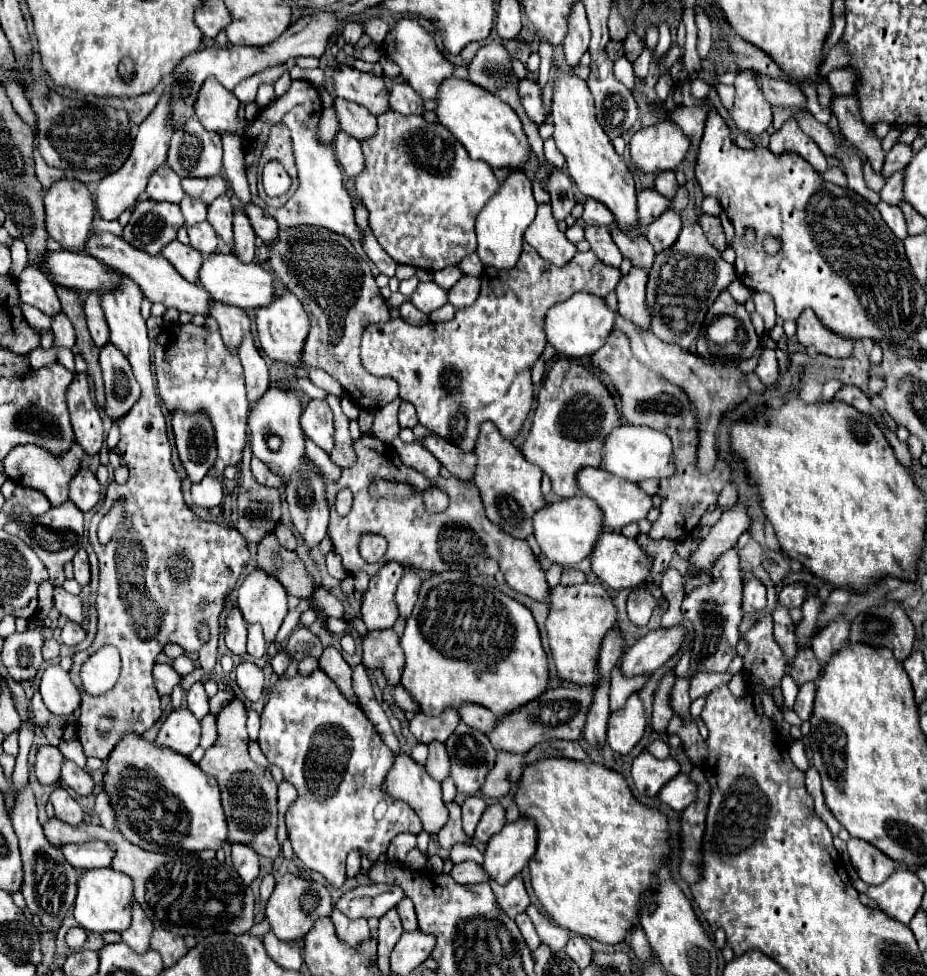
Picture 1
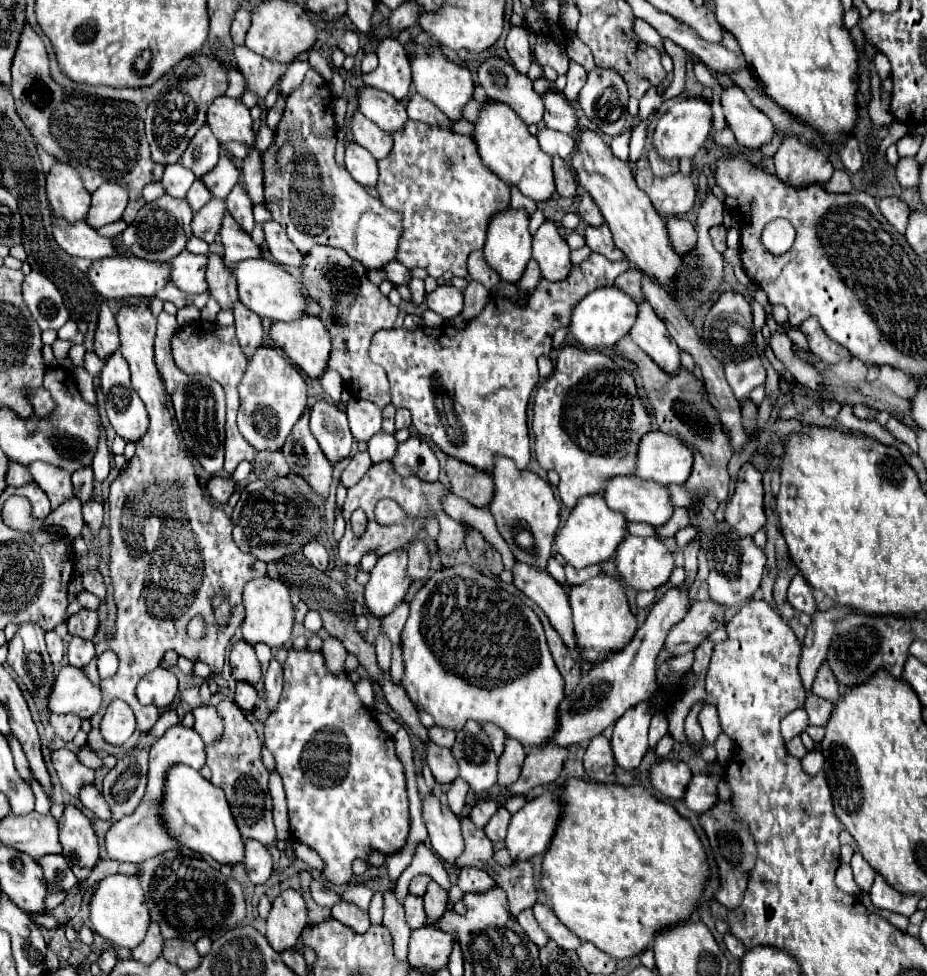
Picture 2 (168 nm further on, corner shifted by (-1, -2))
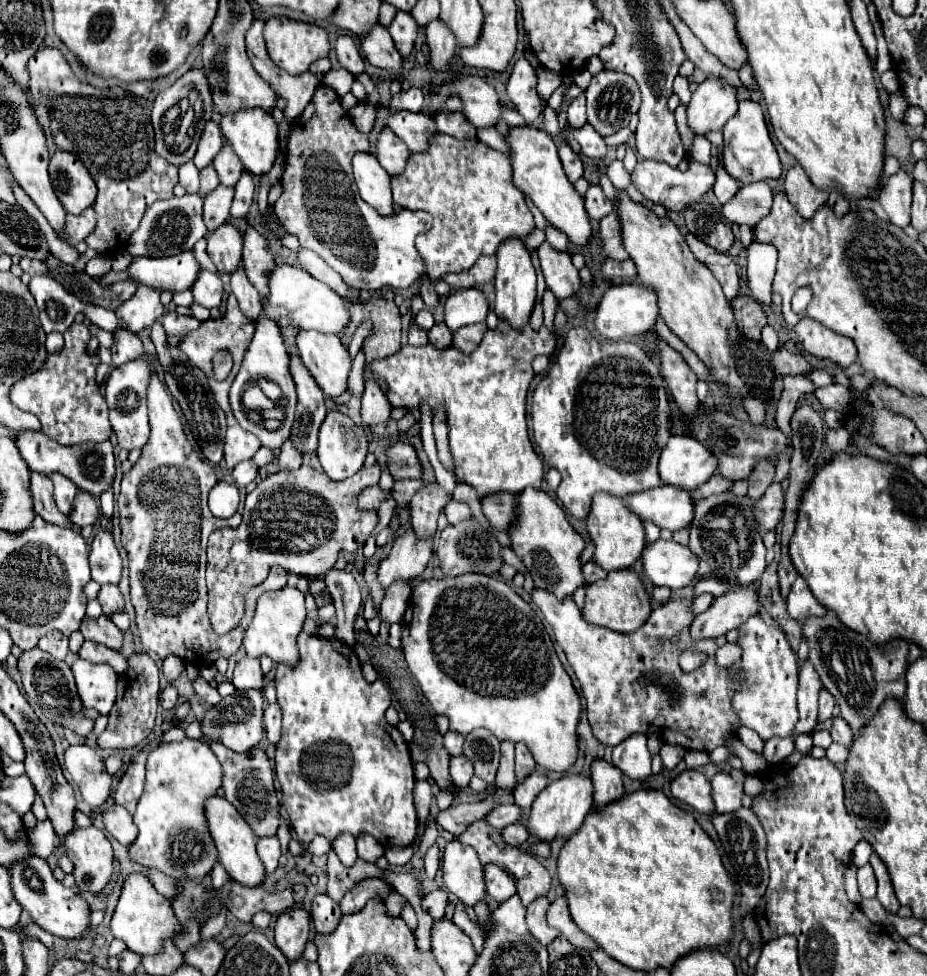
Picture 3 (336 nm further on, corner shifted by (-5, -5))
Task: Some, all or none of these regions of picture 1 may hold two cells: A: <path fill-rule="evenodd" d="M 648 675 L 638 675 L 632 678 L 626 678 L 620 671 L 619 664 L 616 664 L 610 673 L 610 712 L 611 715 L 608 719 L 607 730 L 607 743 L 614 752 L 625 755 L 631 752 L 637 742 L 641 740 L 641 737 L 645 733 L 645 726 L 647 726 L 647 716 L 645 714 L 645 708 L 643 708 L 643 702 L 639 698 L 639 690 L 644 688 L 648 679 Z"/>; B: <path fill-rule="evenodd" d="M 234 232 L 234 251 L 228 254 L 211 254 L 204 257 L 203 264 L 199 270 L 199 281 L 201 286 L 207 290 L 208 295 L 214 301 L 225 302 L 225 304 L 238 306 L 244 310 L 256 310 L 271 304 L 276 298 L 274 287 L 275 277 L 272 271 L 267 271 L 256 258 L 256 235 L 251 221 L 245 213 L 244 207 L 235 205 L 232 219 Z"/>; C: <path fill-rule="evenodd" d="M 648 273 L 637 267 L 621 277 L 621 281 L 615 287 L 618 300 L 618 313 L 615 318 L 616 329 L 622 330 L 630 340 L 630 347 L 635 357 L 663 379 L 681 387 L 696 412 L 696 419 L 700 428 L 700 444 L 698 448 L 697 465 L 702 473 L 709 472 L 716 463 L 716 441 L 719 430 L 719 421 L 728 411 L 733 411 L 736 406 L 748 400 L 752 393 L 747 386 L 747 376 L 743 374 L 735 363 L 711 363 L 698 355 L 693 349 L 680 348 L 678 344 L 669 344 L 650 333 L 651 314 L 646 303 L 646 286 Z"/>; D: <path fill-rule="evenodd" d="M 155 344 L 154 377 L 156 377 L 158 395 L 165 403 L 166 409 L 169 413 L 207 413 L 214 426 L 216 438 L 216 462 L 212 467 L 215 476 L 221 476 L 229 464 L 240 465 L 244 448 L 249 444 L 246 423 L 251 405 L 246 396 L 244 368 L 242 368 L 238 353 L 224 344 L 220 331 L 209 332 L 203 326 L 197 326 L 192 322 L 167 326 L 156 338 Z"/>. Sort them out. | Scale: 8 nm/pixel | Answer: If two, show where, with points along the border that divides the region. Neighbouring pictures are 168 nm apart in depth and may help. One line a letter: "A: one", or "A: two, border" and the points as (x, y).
A: two, border (638, 690), (634, 691), (619, 709), (612, 712)
B: two, border (231, 253), (243, 262), (257, 261)
C: two, border (617, 313), (625, 317), (638, 329), (649, 333)
D: one

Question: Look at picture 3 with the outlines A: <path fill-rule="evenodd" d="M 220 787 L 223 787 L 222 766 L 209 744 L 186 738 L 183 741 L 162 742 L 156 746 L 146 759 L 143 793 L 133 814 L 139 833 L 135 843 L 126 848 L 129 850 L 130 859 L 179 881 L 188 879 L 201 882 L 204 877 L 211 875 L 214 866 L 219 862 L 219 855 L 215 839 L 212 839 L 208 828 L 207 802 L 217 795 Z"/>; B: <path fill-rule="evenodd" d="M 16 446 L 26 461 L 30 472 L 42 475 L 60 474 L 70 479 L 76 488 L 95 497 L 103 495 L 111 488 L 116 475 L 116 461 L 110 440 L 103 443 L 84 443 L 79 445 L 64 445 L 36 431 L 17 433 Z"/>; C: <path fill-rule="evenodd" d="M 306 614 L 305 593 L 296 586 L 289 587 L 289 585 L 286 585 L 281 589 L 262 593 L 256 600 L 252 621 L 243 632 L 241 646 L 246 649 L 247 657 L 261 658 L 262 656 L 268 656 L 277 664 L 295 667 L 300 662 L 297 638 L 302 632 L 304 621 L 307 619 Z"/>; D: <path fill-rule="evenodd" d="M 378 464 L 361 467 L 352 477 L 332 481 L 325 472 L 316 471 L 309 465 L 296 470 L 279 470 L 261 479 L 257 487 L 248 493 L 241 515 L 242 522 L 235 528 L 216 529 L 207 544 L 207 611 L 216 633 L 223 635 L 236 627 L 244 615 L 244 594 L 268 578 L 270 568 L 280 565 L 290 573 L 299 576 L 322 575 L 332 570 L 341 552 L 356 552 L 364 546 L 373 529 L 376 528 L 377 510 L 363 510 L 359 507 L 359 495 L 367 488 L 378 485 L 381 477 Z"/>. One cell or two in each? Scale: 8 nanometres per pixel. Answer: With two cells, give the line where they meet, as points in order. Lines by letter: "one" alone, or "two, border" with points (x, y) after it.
A: one
B: one
C: one
D: one

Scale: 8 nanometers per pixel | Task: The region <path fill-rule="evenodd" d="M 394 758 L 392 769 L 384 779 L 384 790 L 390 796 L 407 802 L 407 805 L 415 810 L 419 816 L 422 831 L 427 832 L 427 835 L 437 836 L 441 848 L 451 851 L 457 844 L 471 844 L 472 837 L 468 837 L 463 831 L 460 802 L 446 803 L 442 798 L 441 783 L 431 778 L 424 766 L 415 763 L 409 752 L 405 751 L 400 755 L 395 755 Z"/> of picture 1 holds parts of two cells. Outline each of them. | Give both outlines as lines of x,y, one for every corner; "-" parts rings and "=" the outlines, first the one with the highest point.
405,751
400,755
395,755
394,758
395,762
392,769
387,778
384,779
384,790
390,796
407,802
407,805
415,810
415,813
419,816
422,831
427,832
427,835
439,835
439,831
444,828
449,819
446,802
442,798
441,783
431,778
424,766
415,763
409,752
=
460,802
446,803
449,819
444,828
439,831
437,839
441,848
451,851
453,846
457,844
471,844
472,837
468,837
464,834
462,827
462,808
460,808

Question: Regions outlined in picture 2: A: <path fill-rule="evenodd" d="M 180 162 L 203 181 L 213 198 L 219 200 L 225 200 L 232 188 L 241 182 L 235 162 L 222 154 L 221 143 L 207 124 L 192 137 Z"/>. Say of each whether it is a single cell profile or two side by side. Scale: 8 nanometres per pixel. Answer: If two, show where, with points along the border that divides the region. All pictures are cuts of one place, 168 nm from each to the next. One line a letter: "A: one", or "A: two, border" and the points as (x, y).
A: two, border (221, 153), (214, 167), (199, 178)

